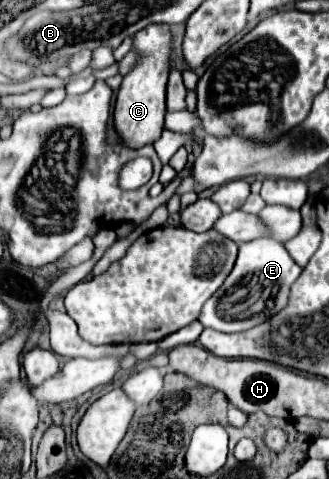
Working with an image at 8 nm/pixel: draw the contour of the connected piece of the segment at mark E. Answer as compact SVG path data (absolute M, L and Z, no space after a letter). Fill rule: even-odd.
M262 237L262 239L248 241L248 243L240 243L238 247L240 247L238 259L236 259L232 273L226 277L224 285L206 301L206 305L200 313L200 323L204 327L212 327L222 333L248 331L250 327L256 327L258 323L264 323L266 319L274 317L276 311L282 311L286 307L290 287L302 273L302 269L294 263L294 259L288 255L284 245L274 239ZM240 311L246 311L252 317L240 319ZM260 311L264 311L264 313L260 313Z

